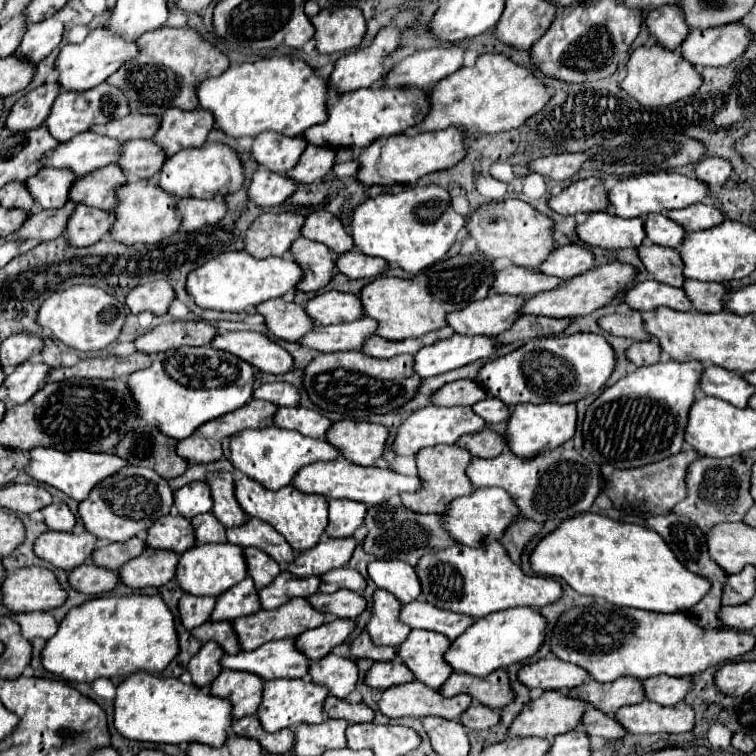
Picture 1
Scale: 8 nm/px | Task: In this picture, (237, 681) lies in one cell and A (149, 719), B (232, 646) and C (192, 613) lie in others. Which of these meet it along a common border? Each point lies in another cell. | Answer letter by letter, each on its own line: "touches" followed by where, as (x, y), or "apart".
A: touches (226, 699)
B: apart
C: apart

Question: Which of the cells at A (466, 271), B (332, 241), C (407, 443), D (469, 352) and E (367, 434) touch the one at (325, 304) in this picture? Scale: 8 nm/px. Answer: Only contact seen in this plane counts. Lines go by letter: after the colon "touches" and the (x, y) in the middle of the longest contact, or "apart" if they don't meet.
A: touches (362, 304)
B: apart
C: apart
D: apart
E: apart

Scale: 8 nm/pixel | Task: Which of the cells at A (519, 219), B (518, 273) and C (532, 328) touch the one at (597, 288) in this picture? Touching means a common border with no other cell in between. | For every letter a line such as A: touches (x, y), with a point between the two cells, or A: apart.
A: apart
B: touches (547, 290)
C: touches (547, 316)

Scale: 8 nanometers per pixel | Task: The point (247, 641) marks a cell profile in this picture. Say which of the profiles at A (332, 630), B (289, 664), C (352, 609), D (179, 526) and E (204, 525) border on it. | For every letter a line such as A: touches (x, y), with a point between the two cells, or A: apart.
A: touches (314, 627)
B: touches (269, 641)
C: touches (317, 609)
D: apart
E: apart

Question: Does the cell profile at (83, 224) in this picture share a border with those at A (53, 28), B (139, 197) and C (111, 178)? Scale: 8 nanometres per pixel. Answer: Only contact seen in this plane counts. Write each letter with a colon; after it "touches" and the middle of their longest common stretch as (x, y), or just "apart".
A: apart
B: touches (112, 222)
C: touches (93, 207)

